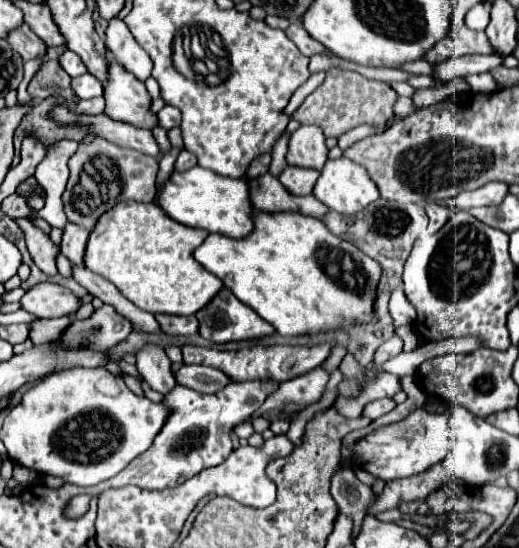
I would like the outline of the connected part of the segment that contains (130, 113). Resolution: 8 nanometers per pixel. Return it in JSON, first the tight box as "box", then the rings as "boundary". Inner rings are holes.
{"box":[104,51,158,129],"boundary":[[[110,51],[106,57],[108,57],[108,77],[104,85],[104,99],[106,99],[104,113],[116,121],[126,121],[136,127],[154,129],[158,125],[158,117],[148,111],[152,99],[144,83],[134,79],[130,71],[126,71],[116,59],[112,59]]]}

